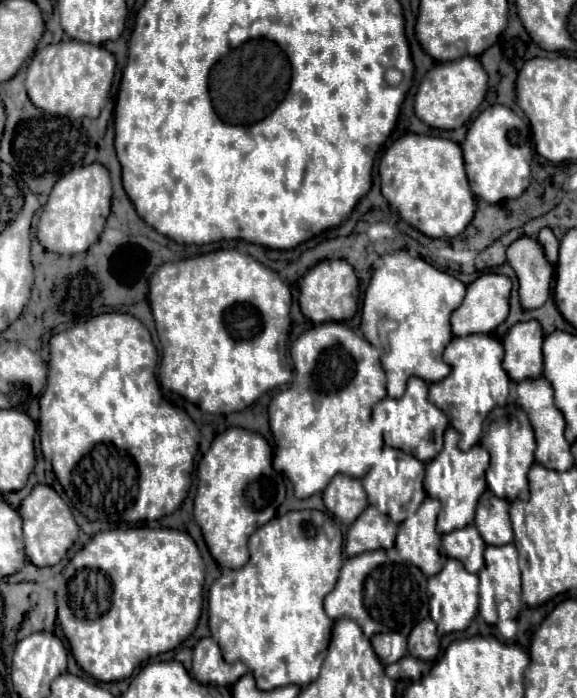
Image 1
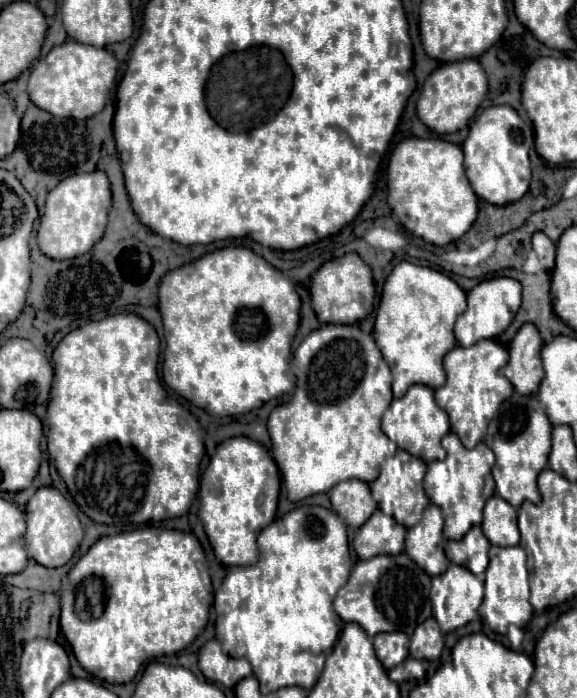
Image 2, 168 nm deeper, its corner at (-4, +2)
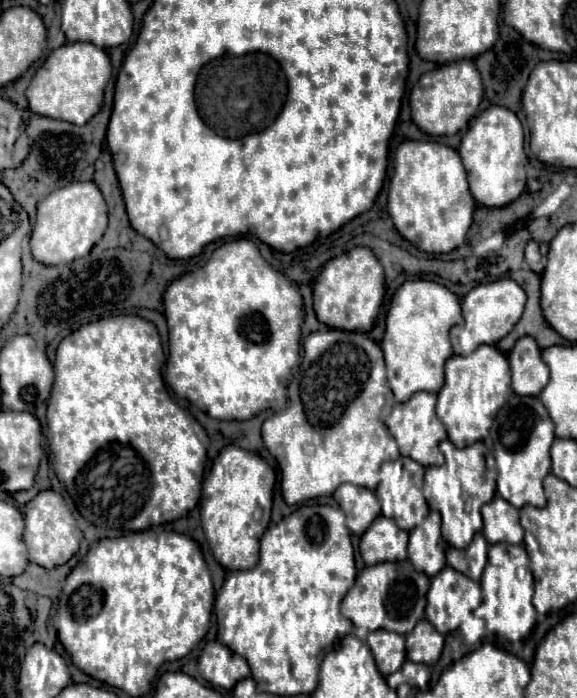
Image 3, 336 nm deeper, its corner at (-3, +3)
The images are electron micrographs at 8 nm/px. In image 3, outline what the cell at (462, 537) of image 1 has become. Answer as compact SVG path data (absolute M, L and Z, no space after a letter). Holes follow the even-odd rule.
M481 533L473 537L473 543L467 549L447 549L447 565L455 571L471 577L473 581L481 579L481 573L487 565L487 541Z

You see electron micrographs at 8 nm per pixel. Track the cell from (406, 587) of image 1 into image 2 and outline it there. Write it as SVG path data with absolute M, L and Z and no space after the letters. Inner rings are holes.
M404 552L396 556L380 554L356 562L348 582L334 598L334 612L344 622L360 624L372 638L378 632L406 632L408 636L420 622L432 616L430 604L430 576L416 566Z

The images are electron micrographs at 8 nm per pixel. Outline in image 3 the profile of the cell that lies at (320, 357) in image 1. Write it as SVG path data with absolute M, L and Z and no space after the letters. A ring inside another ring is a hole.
M329 329L329 331L317 331L311 333L305 341L303 341L303 361L297 367L297 371L293 373L293 379L289 383L289 405L283 413L275 413L271 417L265 419L263 427L261 427L261 435L263 435L263 443L267 447L267 451L277 459L279 469L281 469L281 493L283 493L283 501L287 505L297 505L315 497L323 497L323 495L333 495L335 489L343 483L353 483L359 487L367 487L367 489L375 489L379 485L379 467L389 461L389 453L387 453L387 445L389 445L389 433L387 427L383 423L383 419L391 413L395 405L395 397L389 389L387 383L387 375L385 375L385 361L383 361L383 351L381 347L369 339L365 333L347 333L347 331L339 331L339 329Z

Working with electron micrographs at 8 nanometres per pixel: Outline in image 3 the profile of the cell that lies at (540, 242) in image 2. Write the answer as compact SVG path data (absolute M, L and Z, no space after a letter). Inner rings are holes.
M529 241L527 243L527 247L525 247L525 261L531 267L531 271L535 271L535 273L541 273L543 271L545 263L543 263L543 257L539 253L539 245L535 241Z

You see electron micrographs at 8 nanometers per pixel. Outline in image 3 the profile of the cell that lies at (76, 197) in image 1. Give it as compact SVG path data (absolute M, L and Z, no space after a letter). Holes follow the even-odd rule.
M93 181L71 183L37 203L37 221L31 231L31 255L43 265L67 265L87 257L107 229L107 205Z

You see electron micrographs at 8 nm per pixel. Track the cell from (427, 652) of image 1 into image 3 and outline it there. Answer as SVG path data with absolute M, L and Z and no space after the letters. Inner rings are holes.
M421 619L407 635L407 659L413 663L433 665L441 655L443 643L445 637L437 633L427 619Z

